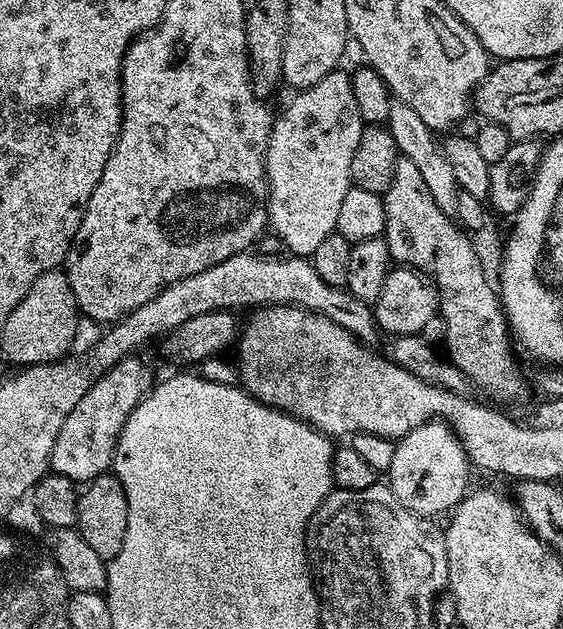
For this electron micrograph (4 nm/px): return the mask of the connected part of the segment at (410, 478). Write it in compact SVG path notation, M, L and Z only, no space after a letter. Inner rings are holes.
M434 420L424 422L419 428L396 439L395 456L387 471L387 484L408 510L422 516L448 515L470 489L469 470L470 458L454 427L450 423Z

